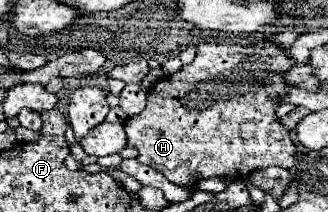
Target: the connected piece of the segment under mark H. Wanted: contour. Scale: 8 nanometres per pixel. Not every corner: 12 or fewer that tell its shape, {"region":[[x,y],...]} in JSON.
{"region":[[197,45],[130,116],[170,182],[294,166],[288,52]]}

